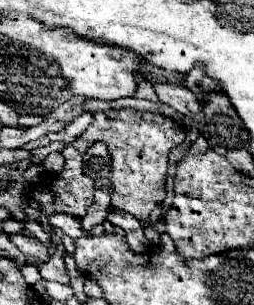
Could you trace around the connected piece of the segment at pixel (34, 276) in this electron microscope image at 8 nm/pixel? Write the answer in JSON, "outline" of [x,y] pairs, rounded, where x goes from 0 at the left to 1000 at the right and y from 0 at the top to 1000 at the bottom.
{"outline":[[[102,866],[83,879],[79,889],[91,898],[91,908],[98,911],[98,921],[106,925],[106,931],[114,931],[114,938],[130,938],[161,915],[154,885],[134,869]]]}

